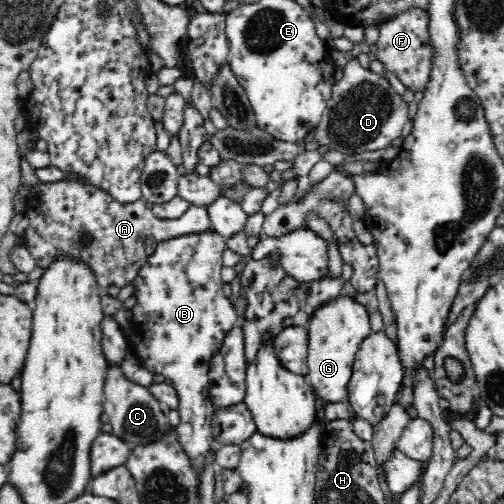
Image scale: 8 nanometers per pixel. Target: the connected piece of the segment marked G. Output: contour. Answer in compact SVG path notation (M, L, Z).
M338 296L314 312L308 329L308 370L304 377L312 385L316 398L324 404L348 401L348 384L352 378L357 350L372 332L366 306L350 296Z

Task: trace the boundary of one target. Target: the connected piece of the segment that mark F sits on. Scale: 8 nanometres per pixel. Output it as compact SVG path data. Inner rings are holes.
M408 8L402 14L394 15L380 23L378 38L378 60L386 70L405 86L406 90L423 93L432 70L432 48L428 34L428 12L420 8Z

